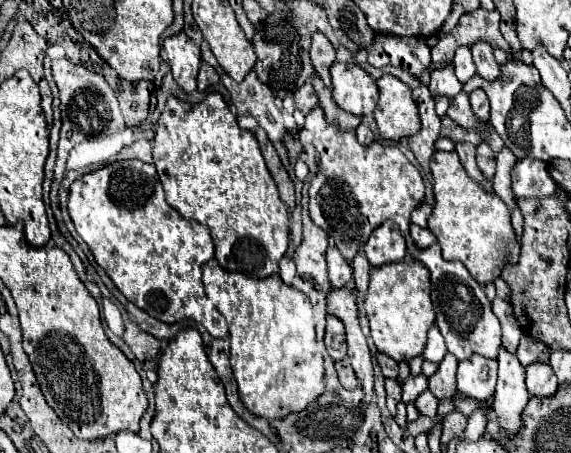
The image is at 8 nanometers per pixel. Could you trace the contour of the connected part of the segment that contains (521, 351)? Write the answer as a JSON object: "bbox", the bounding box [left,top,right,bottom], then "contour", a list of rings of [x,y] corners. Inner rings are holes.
{"bbox":[516,335,552,367],"contour":[[[524,335],[522,343],[518,345],[518,351],[516,351],[516,355],[524,367],[528,367],[534,361],[548,363],[550,353],[552,353],[552,349],[544,341],[540,341],[538,337],[532,337],[532,335]]]}

